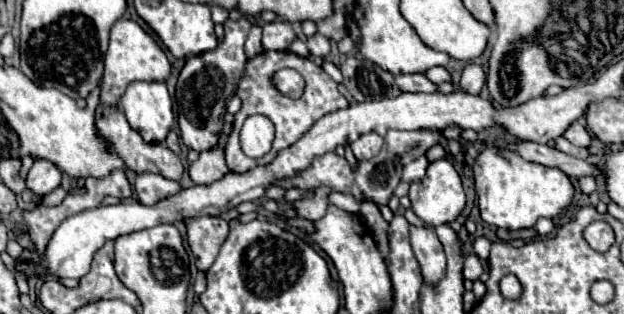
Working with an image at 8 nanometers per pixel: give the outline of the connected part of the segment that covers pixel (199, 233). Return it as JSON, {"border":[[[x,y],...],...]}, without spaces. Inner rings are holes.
{"border":[[[221,216],[185,218],[183,222],[187,226],[187,242],[197,258],[197,268],[207,272],[229,234],[229,224]]]}

